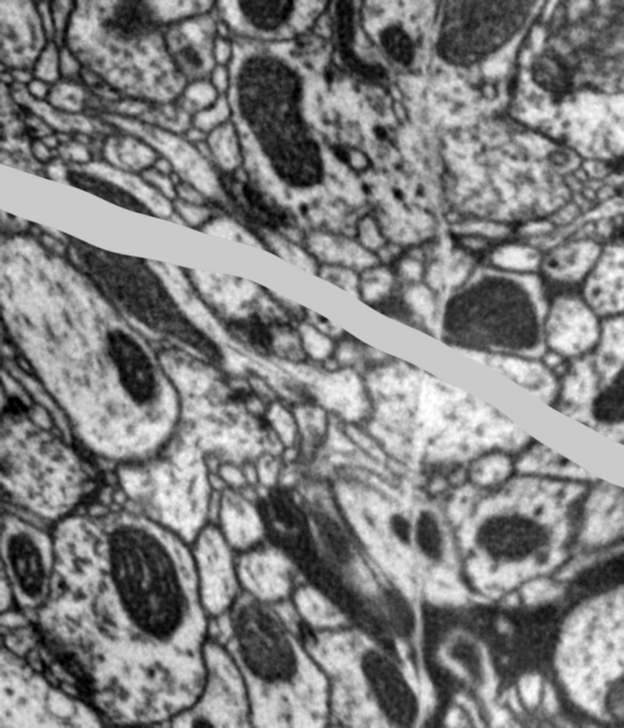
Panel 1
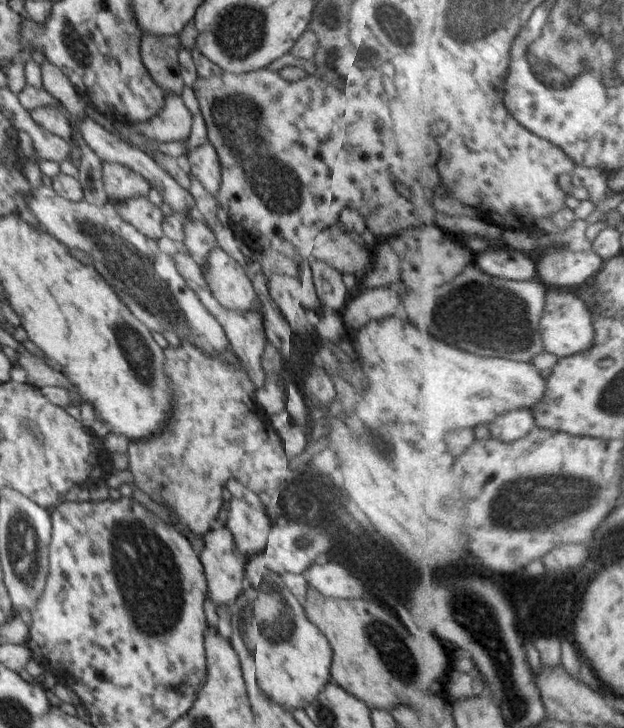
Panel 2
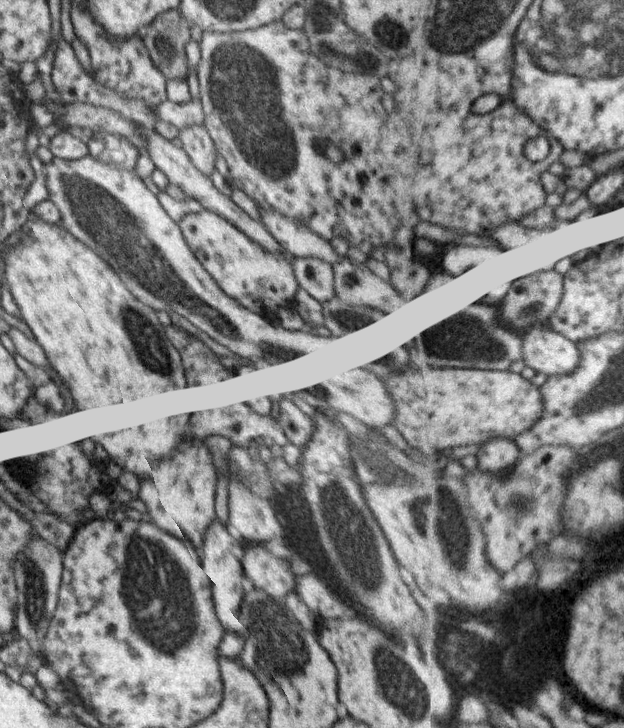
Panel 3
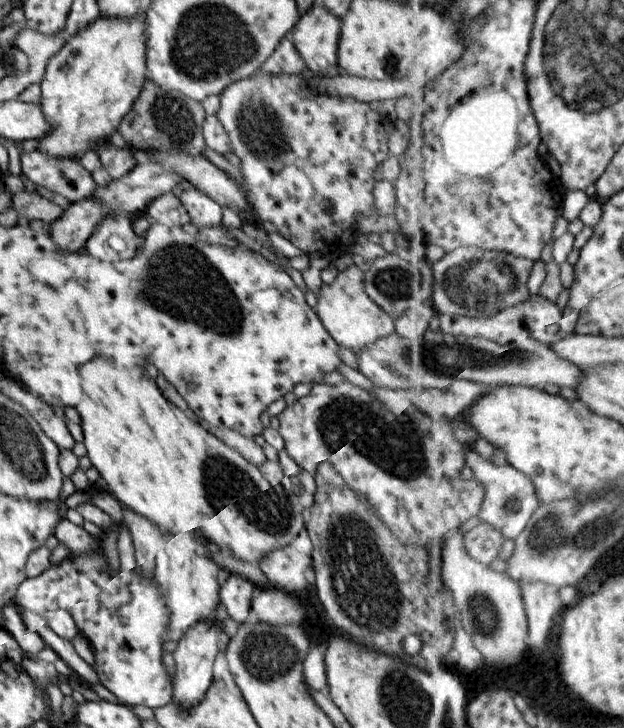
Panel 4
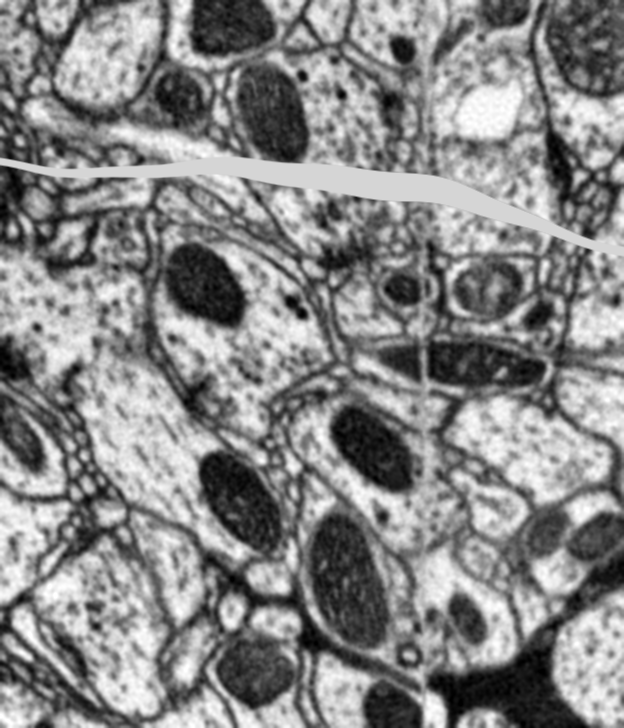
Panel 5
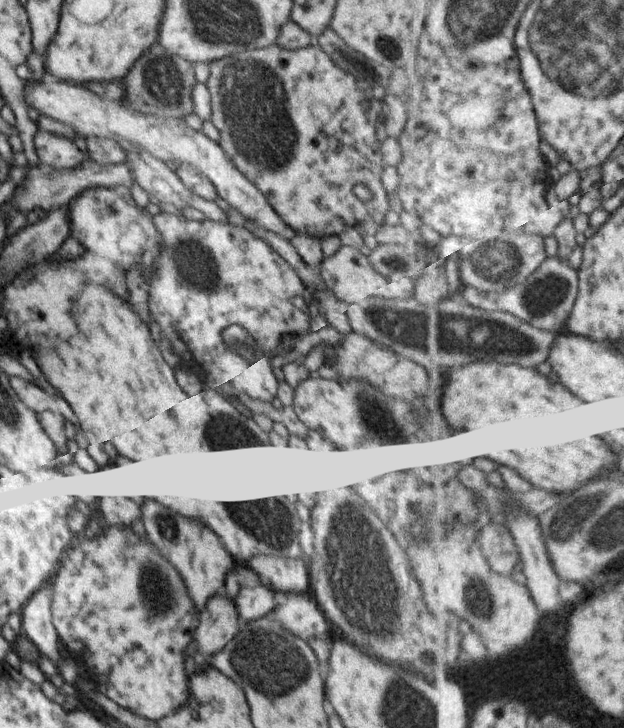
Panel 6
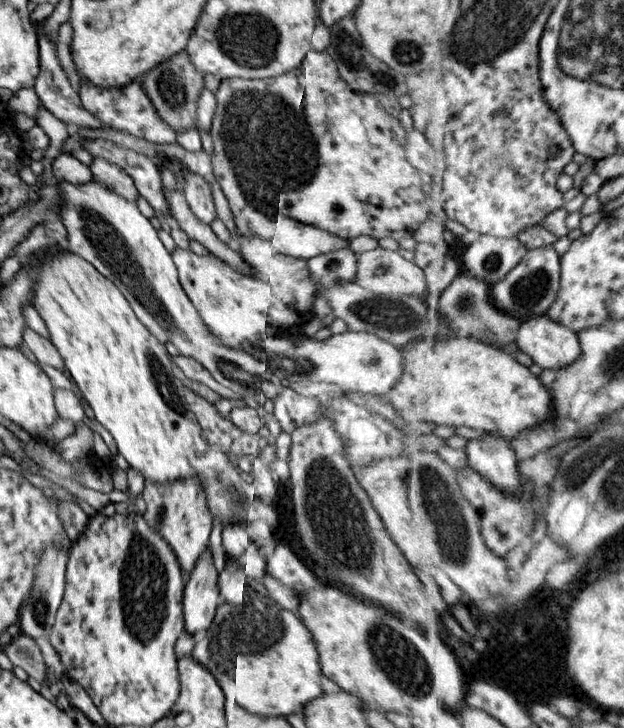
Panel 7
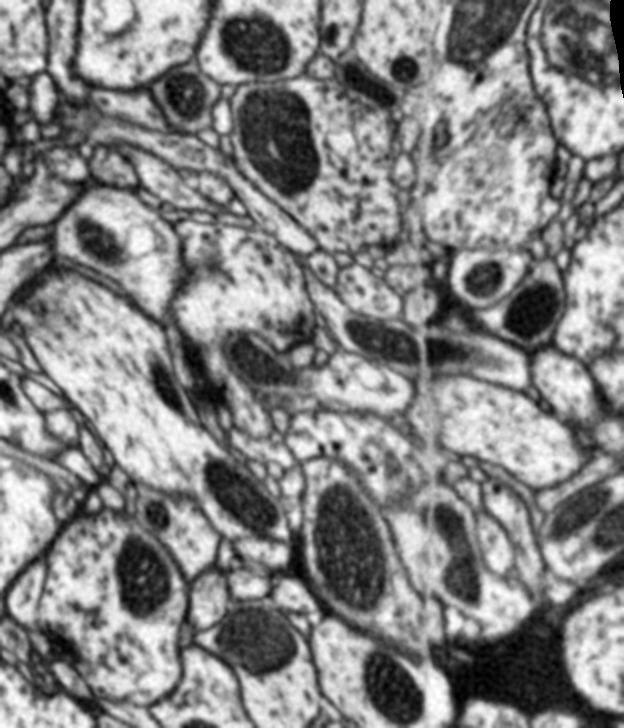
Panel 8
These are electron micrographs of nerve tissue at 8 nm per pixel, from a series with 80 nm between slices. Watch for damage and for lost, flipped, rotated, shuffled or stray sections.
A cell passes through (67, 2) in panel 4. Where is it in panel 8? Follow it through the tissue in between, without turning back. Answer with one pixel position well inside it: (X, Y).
(61, 17)

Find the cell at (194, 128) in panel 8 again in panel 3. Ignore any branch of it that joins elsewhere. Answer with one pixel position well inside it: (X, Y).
(166, 38)

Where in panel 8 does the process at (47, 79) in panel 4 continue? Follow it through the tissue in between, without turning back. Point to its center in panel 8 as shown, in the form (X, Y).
(127, 34)

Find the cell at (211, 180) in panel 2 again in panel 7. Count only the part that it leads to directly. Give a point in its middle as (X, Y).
(196, 190)

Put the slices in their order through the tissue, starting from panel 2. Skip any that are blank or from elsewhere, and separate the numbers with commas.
2, 1, 3, 7, 8, 6, 5, 4

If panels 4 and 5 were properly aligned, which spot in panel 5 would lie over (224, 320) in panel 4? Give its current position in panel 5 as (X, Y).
(232, 319)

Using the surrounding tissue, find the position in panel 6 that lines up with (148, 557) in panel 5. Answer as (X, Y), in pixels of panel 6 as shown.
(162, 557)

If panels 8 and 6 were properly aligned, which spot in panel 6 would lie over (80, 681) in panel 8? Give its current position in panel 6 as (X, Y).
(99, 694)

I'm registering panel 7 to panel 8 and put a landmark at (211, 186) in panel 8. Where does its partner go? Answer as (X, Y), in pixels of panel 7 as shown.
(195, 208)

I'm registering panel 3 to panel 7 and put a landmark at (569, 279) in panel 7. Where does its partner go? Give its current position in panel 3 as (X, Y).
(570, 300)

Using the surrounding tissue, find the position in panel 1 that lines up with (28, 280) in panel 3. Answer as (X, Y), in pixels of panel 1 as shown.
(19, 297)

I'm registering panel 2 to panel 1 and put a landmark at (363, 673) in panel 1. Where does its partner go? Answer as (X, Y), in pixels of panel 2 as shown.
(362, 641)

